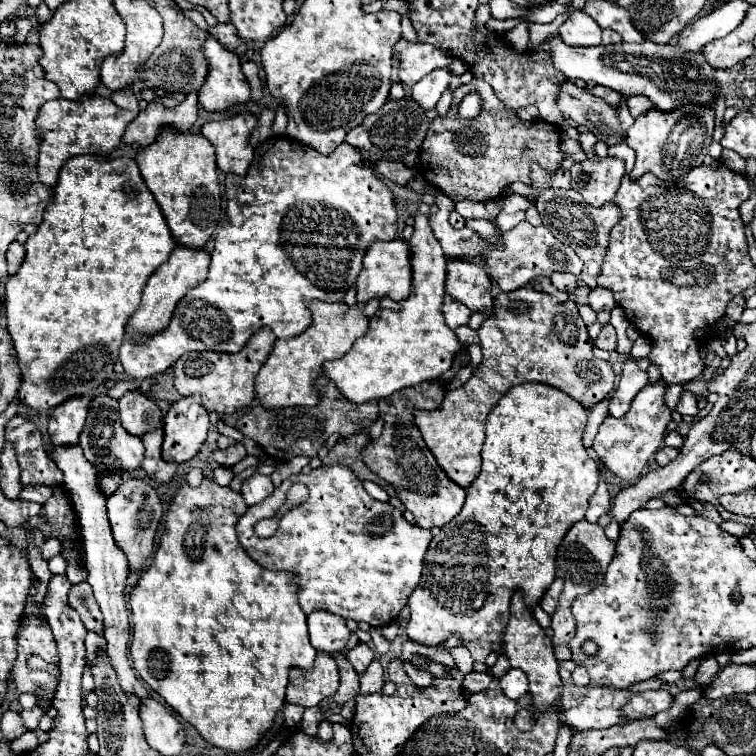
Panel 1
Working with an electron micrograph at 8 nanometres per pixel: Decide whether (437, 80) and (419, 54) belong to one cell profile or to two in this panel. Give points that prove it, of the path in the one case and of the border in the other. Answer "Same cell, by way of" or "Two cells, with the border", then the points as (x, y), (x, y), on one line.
Two cells, with the border (407, 89), (412, 88), (420, 79), (429, 75), (432, 71), (439, 68), (449, 68)

